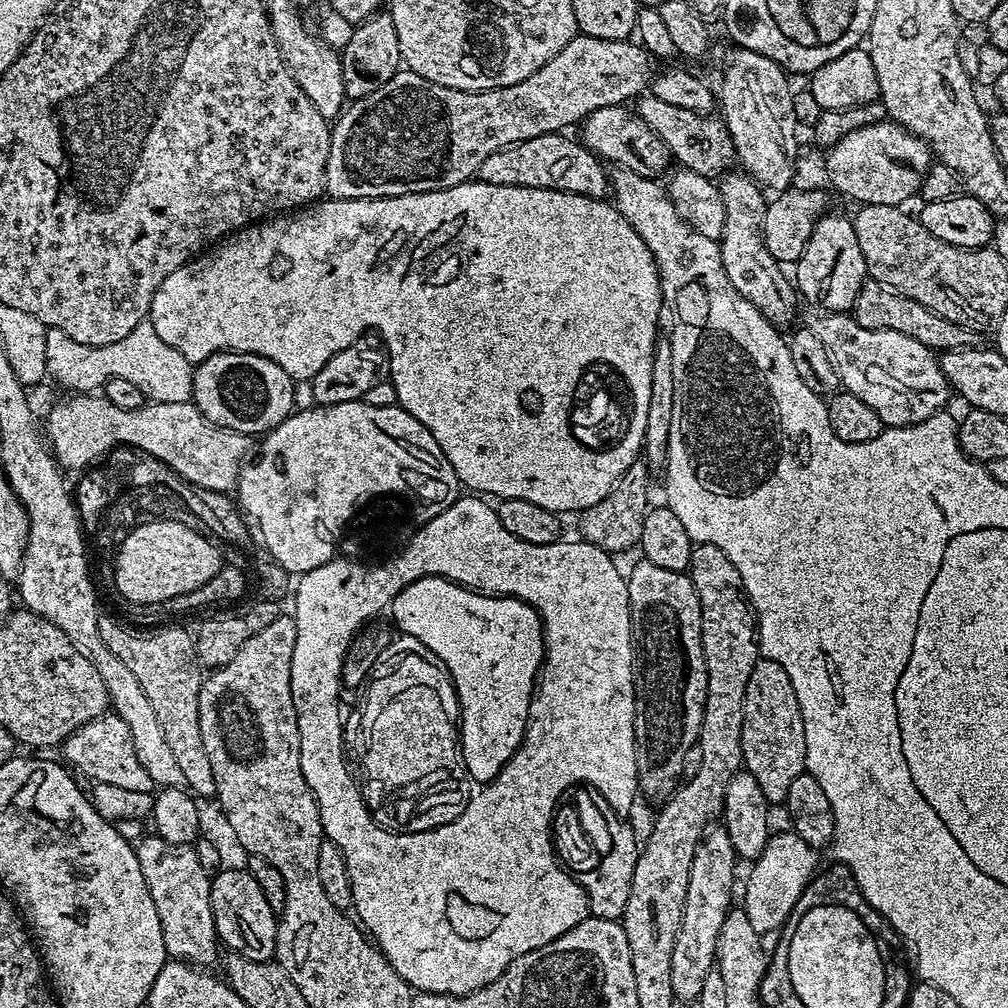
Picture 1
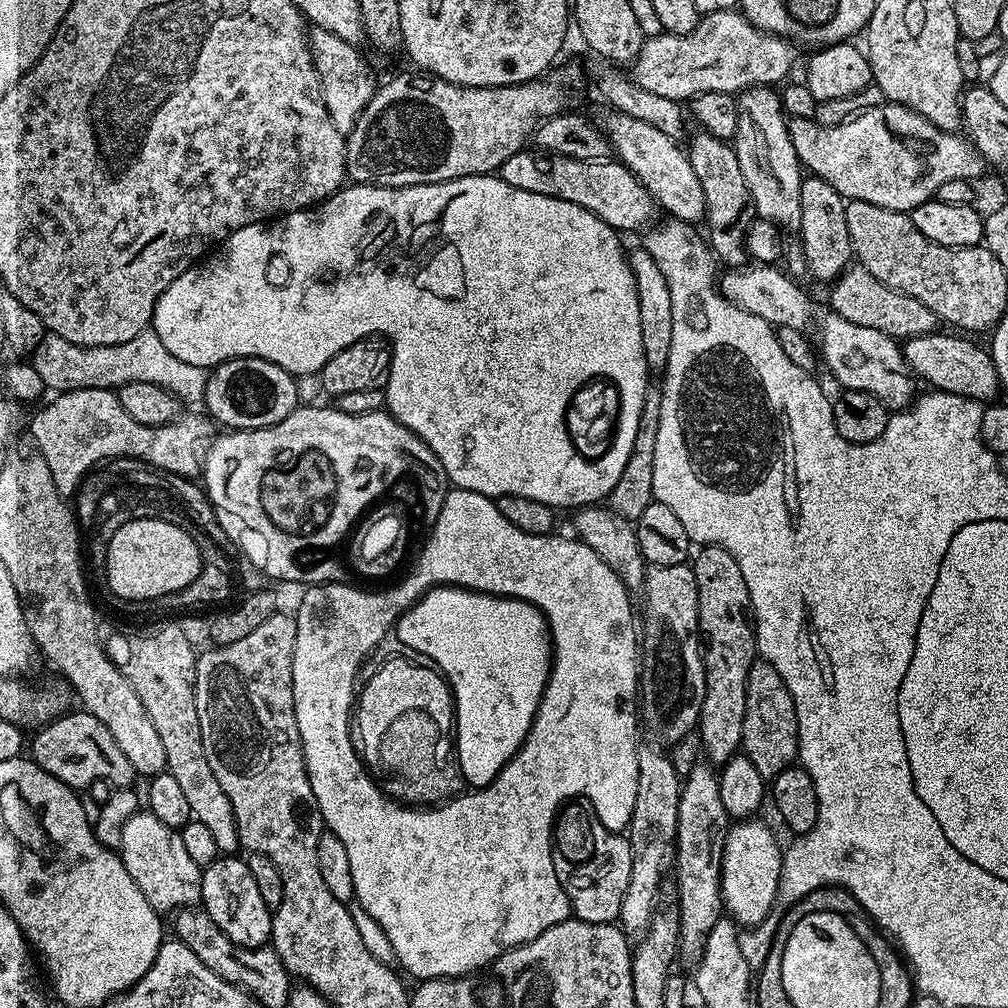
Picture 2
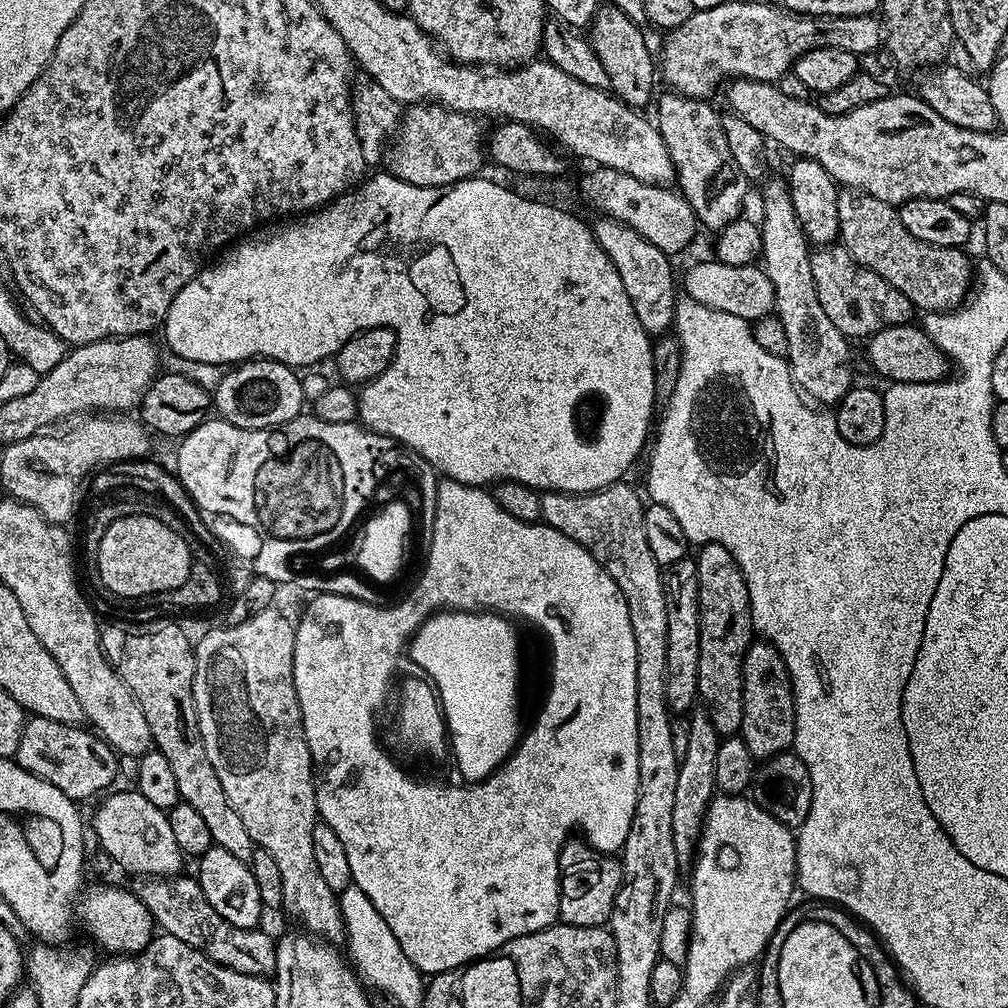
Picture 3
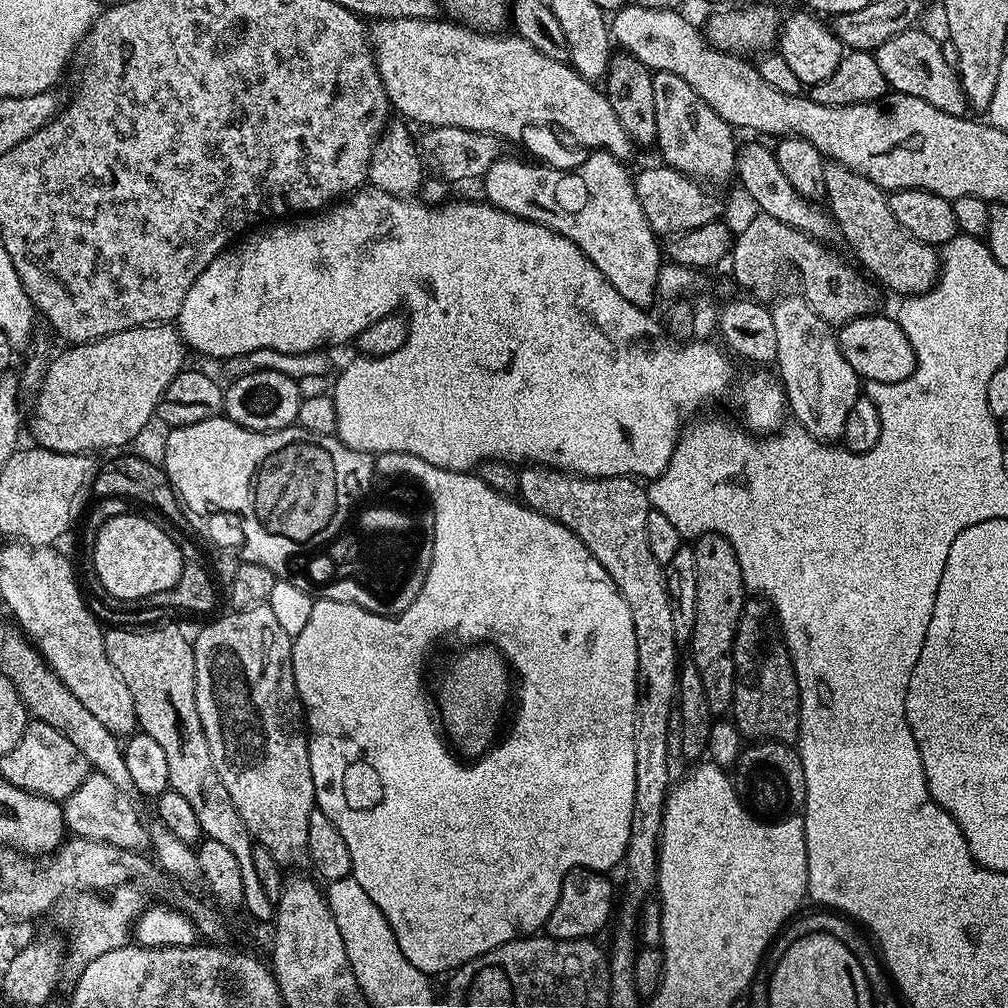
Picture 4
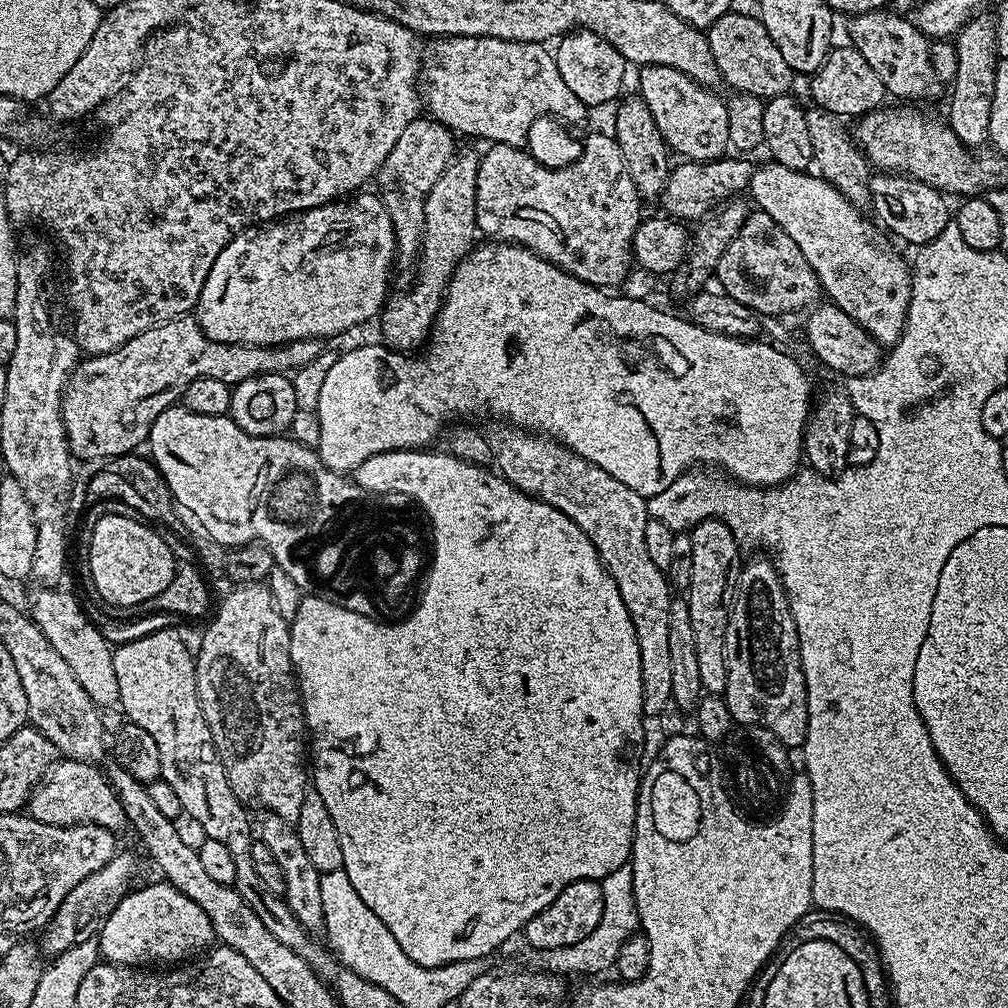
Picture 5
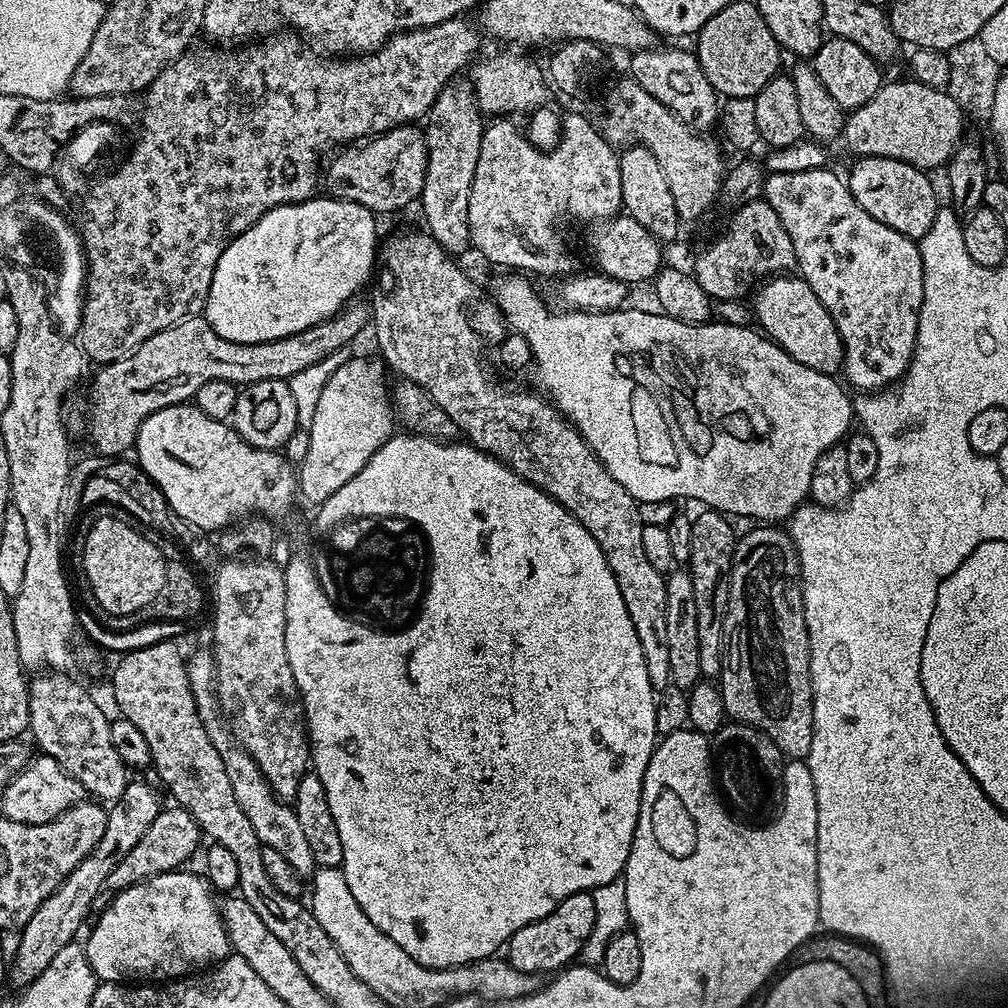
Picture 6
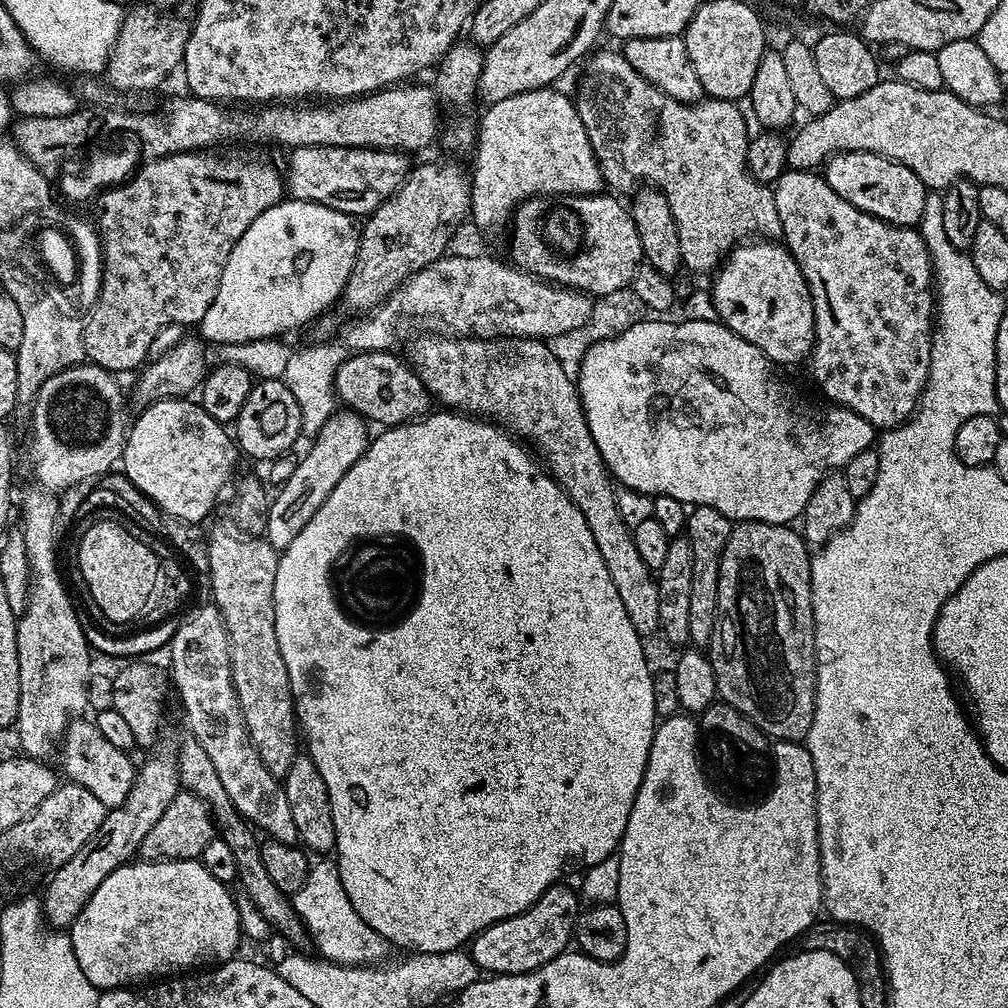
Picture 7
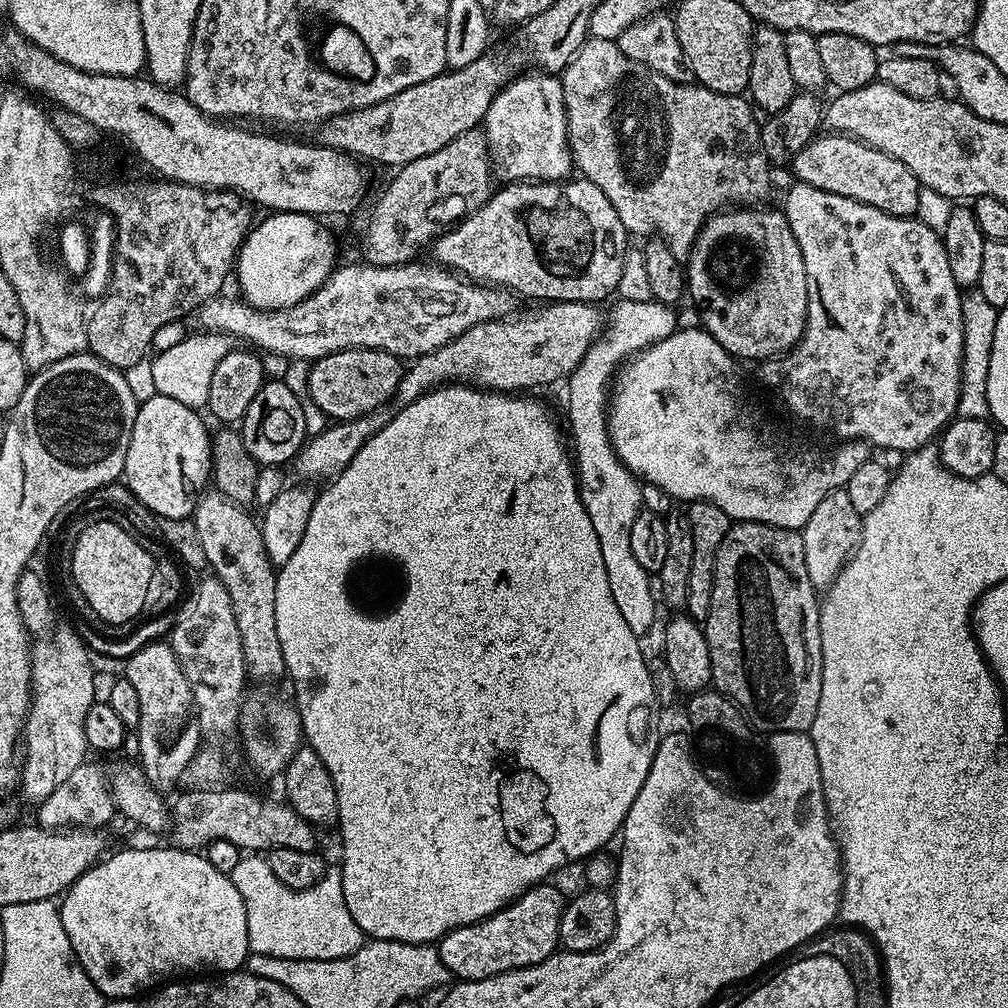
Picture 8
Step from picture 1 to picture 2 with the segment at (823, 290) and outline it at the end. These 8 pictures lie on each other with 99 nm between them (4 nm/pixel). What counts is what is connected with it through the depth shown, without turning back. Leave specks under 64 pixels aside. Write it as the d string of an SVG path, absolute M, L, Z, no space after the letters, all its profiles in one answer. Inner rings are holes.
M811 174L800 181L802 190L802 218L798 235L804 249L804 261L808 267L807 275L816 280L834 282L844 275L844 269L853 263L850 230L846 230L846 201L844 197L822 178Z

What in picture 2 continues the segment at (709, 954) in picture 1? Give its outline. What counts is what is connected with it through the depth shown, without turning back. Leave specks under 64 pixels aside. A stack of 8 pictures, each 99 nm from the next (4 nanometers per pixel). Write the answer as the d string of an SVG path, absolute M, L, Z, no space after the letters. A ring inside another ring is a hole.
M707 762L696 763L688 776L683 777L678 802L678 826L674 845L676 896L680 906L681 961L702 960L708 932L722 917L724 898L720 894L720 867L724 857L724 840L728 836L730 817L718 794L720 778L717 769Z

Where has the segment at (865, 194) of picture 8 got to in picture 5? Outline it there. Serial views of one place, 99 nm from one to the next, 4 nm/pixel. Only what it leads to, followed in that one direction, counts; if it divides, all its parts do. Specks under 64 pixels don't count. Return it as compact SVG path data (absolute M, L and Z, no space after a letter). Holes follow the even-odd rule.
M876 174L868 181L868 189L871 211L876 211L875 219L908 244L919 246L934 242L934 238L938 238L938 234L942 234L950 222L950 208L948 212L945 193L912 176Z

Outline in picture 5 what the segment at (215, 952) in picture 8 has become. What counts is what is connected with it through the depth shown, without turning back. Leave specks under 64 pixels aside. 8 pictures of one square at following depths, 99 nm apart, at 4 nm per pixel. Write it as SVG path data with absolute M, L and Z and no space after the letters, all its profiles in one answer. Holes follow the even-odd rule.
M161 882L137 889L129 891L101 925L98 950L105 961L128 967L178 964L215 941L206 912L172 884Z

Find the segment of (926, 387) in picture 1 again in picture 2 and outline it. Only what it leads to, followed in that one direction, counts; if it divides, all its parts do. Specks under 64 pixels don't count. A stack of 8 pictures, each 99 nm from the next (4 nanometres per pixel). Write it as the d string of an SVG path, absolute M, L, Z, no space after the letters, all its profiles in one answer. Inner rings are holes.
M753 263L752 268L741 266L728 268L719 277L718 287L722 295L732 304L737 304L742 310L762 318L766 323L776 328L799 328L812 320L812 304L808 296L799 288L797 281L789 276L787 271L771 264ZM831 310L821 314L816 328L820 331L823 363L824 360L828 363L841 389L874 394L874 398L878 398L890 410L904 410L911 405L918 392L918 380L908 369L897 337L887 336L882 330L870 330L870 326L846 322L846 318Z

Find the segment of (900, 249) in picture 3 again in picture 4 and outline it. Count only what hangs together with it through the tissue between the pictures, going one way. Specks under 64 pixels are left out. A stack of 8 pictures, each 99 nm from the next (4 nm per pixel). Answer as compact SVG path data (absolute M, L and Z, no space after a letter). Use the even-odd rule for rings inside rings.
M839 162L825 163L824 169L826 204L835 227L838 232L840 228L849 250L856 255L855 263L873 281L881 280L900 298L921 296L934 287L936 277L940 275L941 257L933 245L918 242L918 238L914 238L901 226L898 218L894 218L885 189Z

